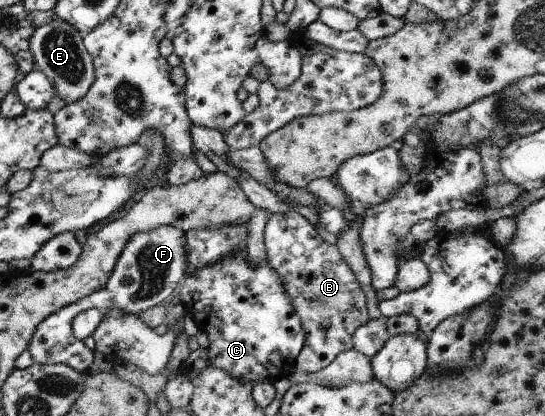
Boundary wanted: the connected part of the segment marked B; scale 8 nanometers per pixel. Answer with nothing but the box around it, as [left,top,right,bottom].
[263,208,369,373]

